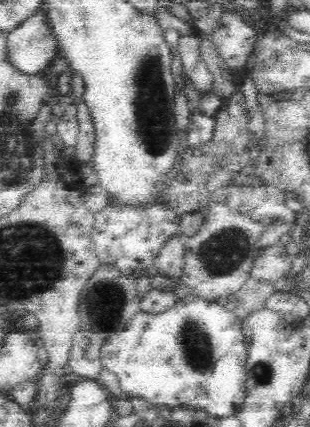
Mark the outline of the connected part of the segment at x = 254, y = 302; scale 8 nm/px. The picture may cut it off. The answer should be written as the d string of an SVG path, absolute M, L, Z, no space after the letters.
M249 279L233 296L237 297L237 305L231 305L235 315L244 320L251 312L265 308L265 302L271 293L275 292L273 284L258 279Z

